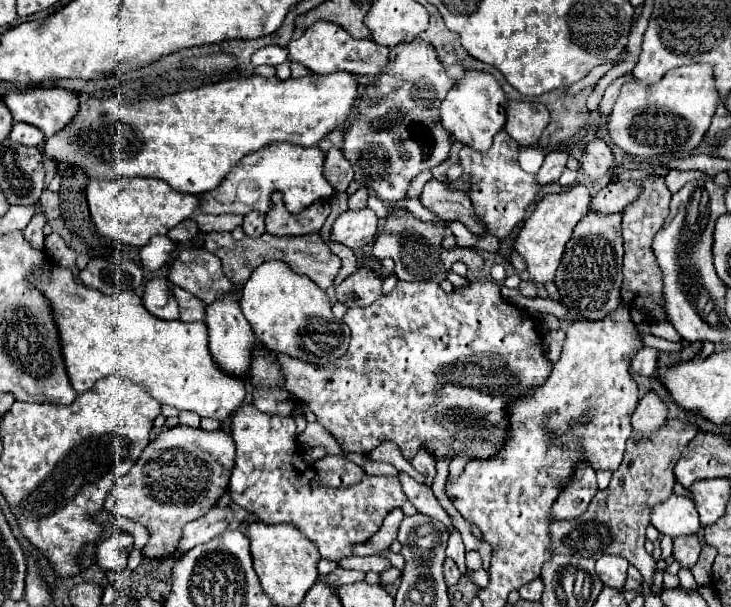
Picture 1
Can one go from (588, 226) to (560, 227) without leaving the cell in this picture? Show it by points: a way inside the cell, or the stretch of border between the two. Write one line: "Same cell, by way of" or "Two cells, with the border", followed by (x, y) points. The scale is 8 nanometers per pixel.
Two cells, with the border (555, 281), (555, 275), (564, 255), (566, 244), (571, 240), (576, 224), (586, 216), (590, 208)

